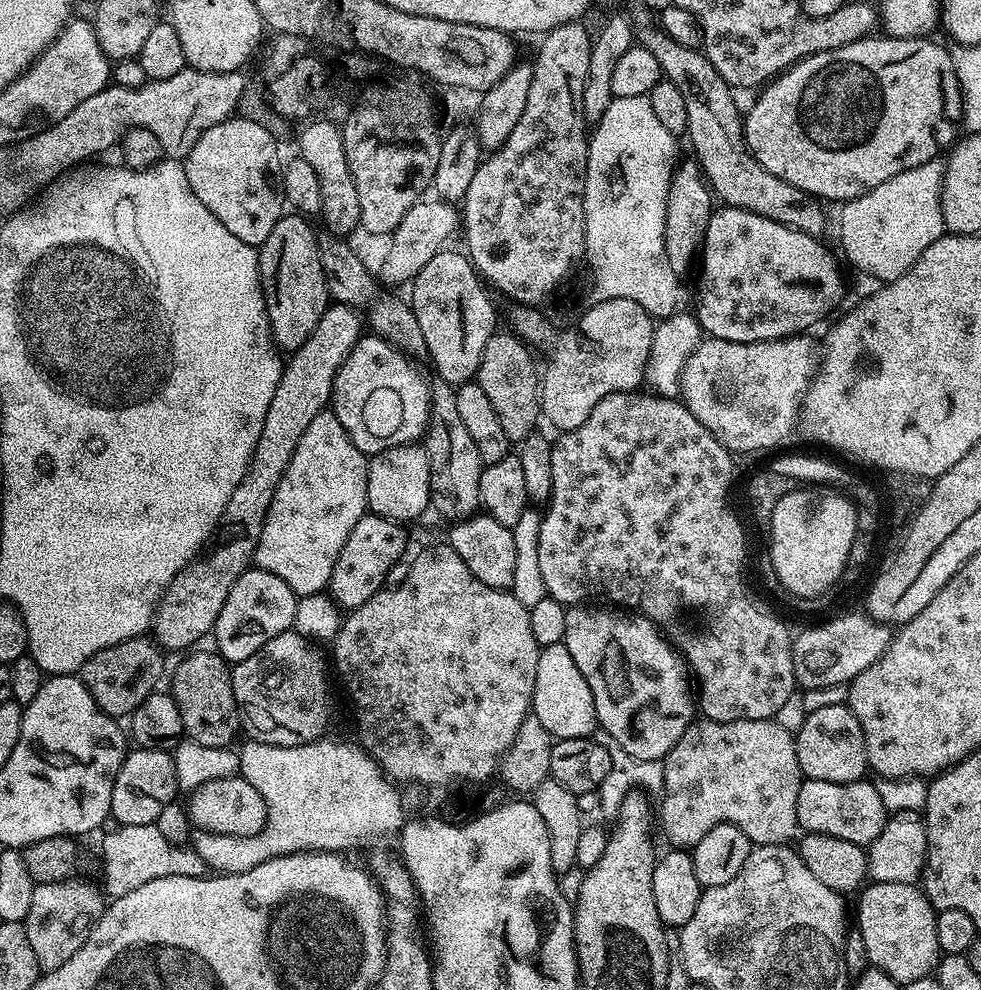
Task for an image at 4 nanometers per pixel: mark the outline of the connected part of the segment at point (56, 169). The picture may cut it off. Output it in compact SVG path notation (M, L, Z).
M186 67L169 80L150 80L141 88L117 88L109 86L98 90L94 98L86 98L82 106L75 108L60 124L33 136L35 144L44 147L44 155L50 156L53 173L59 174L71 164L80 164L99 152L108 152L123 141L132 128L150 130L162 142L165 157L183 161L200 138L212 126L229 119L240 104L248 80L243 71L200 72Z

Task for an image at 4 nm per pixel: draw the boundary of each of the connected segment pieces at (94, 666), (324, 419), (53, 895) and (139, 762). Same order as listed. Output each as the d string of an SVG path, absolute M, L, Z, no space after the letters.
M151 635L135 636L126 642L118 642L106 650L98 650L81 666L79 677L90 690L90 698L107 716L113 718L131 717L137 706L161 687L160 679L164 676L164 656L159 644Z
M330 410L320 412L318 418L310 422L306 434L302 434L302 442L298 442L298 450L294 450L294 458L290 458L290 466L286 466L286 474L282 474L282 482L278 482L278 490L274 490L274 502L270 502L262 538L258 538L255 567L282 578L297 597L323 593L332 577L334 562L338 562L338 554L342 554L342 546L346 546L346 538L350 538L350 530L354 530L358 518L368 512L368 462L369 457L354 446L350 434L346 434L346 426L338 422L335 414Z
M73 878L57 884L36 885L34 902L30 902L30 914L22 923L26 930L26 938L30 938L30 946L34 949L34 958L38 958L41 973L58 970L62 962L74 958L74 954L78 954L90 930L104 913L106 900L101 889L82 884L79 880Z
M138 746L125 755L111 791L111 817L119 825L148 825L162 812L165 805L175 801L179 791L175 757L164 748Z

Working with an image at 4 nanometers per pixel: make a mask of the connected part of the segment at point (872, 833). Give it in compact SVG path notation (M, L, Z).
M805 779L798 790L798 822L805 833L817 832L834 838L846 838L846 842L872 844L890 815L878 798L875 783L867 779L855 780L849 784L818 782Z

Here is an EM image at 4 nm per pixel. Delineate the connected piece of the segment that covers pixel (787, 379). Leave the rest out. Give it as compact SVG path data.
M801 334L798 336L787 336L784 340L756 340L753 344L704 338L685 364L684 372L681 376L680 391L683 403L687 404L690 414L694 414L694 418L698 418L698 422L702 422L702 426L706 426L706 430L712 432L712 437L718 442L722 442L722 446L733 454L752 451L760 452L763 448L778 447L795 430L796 419L800 416L800 407L803 404L805 407L806 397L809 395L812 381L816 379L818 373L818 350L816 354L816 344L810 337L811 335Z

